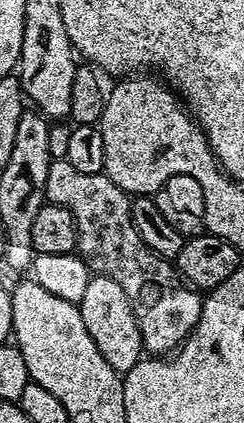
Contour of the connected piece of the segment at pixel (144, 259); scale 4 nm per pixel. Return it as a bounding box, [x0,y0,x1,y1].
[45,159,203,357]

